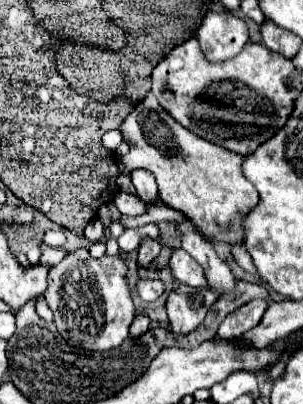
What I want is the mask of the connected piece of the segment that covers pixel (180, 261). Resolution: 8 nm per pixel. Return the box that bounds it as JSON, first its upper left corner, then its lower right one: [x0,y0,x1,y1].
[170,248,208,286]

